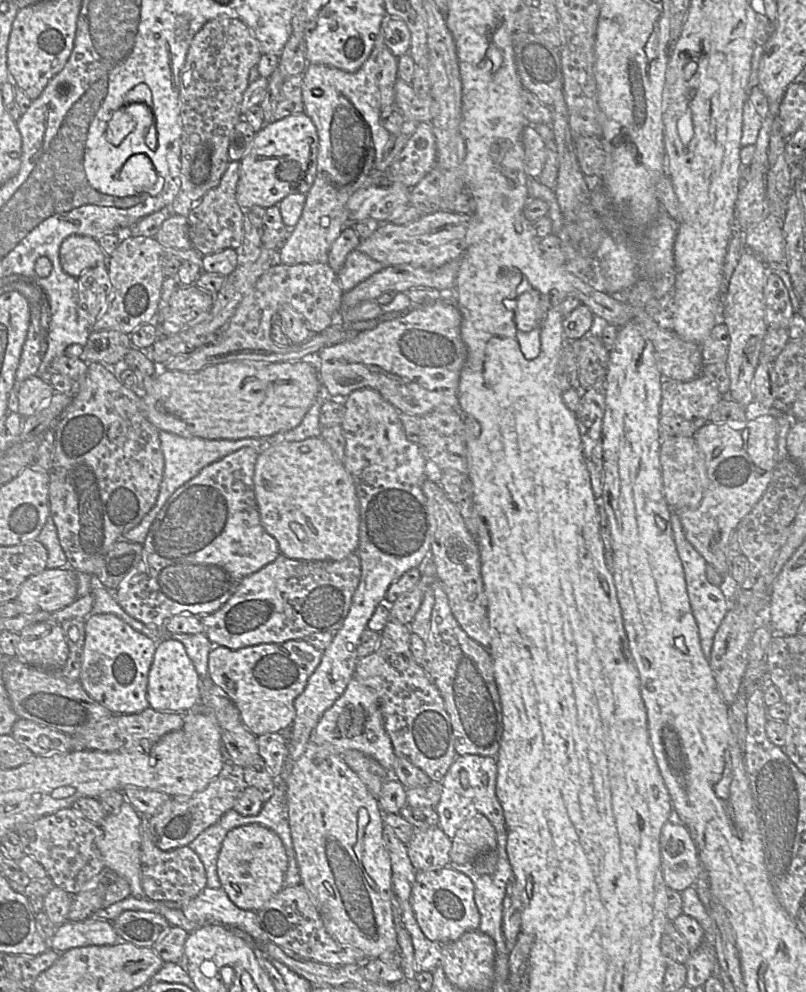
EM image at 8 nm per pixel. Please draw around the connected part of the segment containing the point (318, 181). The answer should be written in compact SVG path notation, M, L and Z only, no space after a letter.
M374 47L369 58L356 72L346 72L323 64L308 64L303 75L304 113L312 120L318 136L316 176L306 195L299 221L277 252L280 263L327 262L332 243L347 227L346 204L363 186L390 138L380 123L380 95L377 88L377 55Z

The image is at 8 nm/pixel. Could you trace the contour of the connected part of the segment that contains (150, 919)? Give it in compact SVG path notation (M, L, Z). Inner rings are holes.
M144 910L124 911L109 922L126 942L147 948L153 948L170 926L160 913Z

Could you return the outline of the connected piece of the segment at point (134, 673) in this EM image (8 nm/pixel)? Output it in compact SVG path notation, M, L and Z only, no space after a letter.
M114 614L88 615L79 678L83 689L112 714L135 714L149 708L148 675L157 644Z

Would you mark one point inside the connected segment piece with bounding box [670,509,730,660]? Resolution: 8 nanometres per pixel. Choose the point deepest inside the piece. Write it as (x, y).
(709, 605)

